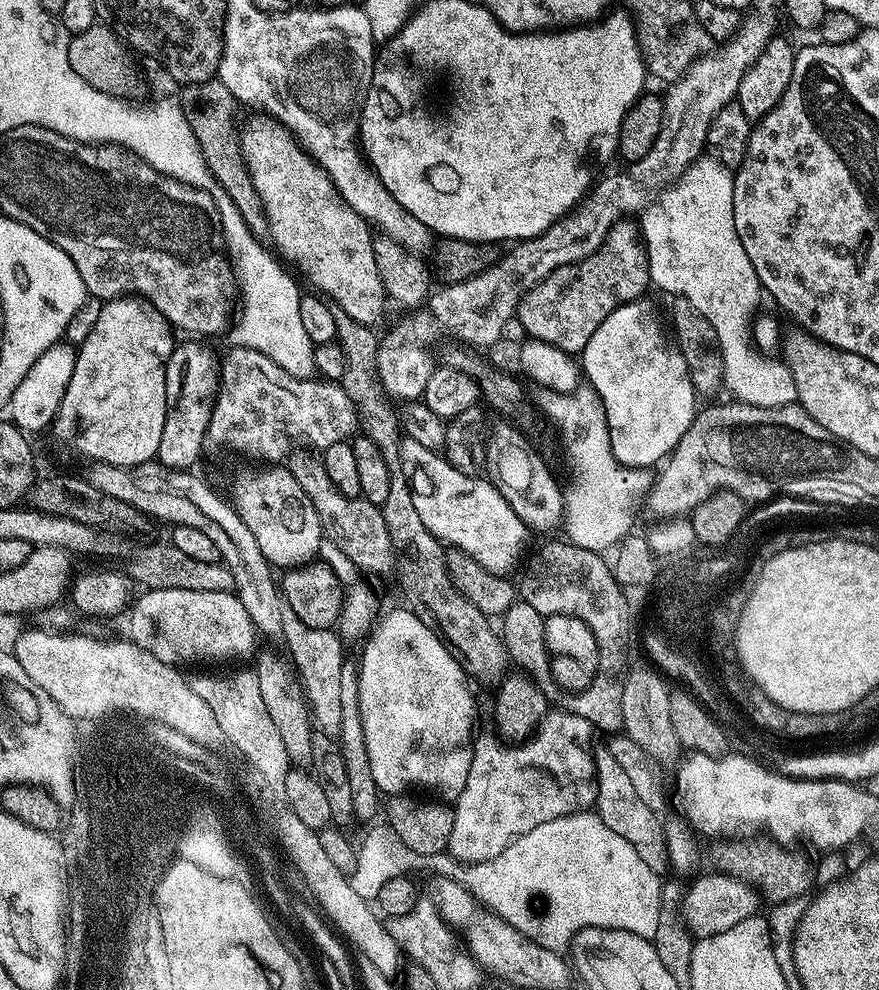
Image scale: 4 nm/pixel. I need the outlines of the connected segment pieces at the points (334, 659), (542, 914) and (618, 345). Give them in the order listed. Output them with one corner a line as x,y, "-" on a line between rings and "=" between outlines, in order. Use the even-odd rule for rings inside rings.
285,606
282,610
281,637
304,686
315,727
325,736
339,737
342,726
342,666
346,659
345,645
340,636
333,629
314,630
304,622
298,622
298,614
=
592,810
534,826
530,834
522,834
522,838
510,842
498,858
471,865
469,872
472,873
463,877
462,883
477,901
526,938
546,946
546,950
563,953
577,934
587,928
630,930
647,940
651,940
654,930
658,930
658,914
662,907
661,877
638,858
638,850
634,850
626,838
614,834
614,830
610,830
610,826
606,826
=
648,298
618,306
608,315
606,322
594,330
590,342
586,342
582,359
583,379
592,383
589,384
591,391
595,392
604,407
610,446
616,461
628,468
652,468
670,457
682,434
690,430
698,411
698,397
690,382
686,358
682,358
659,310

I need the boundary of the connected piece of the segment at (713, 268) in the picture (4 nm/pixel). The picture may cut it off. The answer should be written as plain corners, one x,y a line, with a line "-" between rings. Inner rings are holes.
701,158
691,164
674,184
665,188
655,204
644,209
638,223
648,255
648,279
655,287
657,284
662,291
669,292
672,298
685,300
699,316
710,322
710,326
714,326
724,359
724,383
739,403
758,408
781,408
797,403
794,374
783,359
765,358
750,343
750,319
757,311
756,303
762,297
762,289
758,274
754,274
754,266
750,266
750,258
746,258
746,250
742,250
742,242
738,242
734,230
732,178
733,173
718,161

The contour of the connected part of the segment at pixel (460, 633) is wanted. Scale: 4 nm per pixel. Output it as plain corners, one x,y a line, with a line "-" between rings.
329,303
329,308
330,315
334,318
334,326
336,327
335,343
340,345
344,355
344,379
342,381
344,389
348,397
355,402
358,424
362,429
363,435
368,436
370,442
374,442
374,446
378,446
378,450
382,450
382,458
386,458
386,468
390,470
390,491
382,509
395,556
395,575
400,575
400,584
404,587
405,594
413,596
418,603
424,604
425,610
436,619
437,625
435,624
435,627
438,629
439,635
444,643
448,645
449,649
458,657
465,673
472,678
475,678
475,676
480,678
486,676
488,679
494,679
493,681
495,681
509,671
510,661
508,652
504,648
501,633
497,629
495,632
488,625
491,624
489,617
484,616
482,610
478,610
478,606
474,606
474,602
467,600
452,585
452,579
448,573
445,545
437,540
434,534
430,534
430,530
426,530
426,525
422,523
422,517
418,515
418,510
414,506
414,498
410,494
410,486
408,485
406,474
402,474
402,462
400,461
402,420
397,412
395,414
388,406
388,404
390,405
389,399
380,385
380,376
376,373
378,336
372,333
375,331
369,325
354,322
354,318
350,318
350,314
346,314
346,310
342,310
342,306

